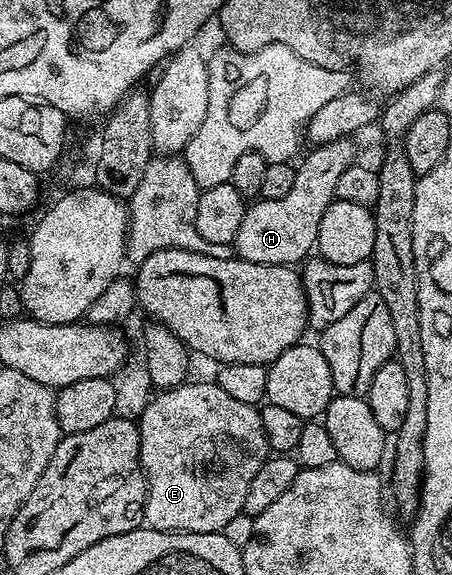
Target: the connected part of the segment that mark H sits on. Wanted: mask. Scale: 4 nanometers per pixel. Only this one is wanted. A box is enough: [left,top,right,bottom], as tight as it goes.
[235,138,355,266]

